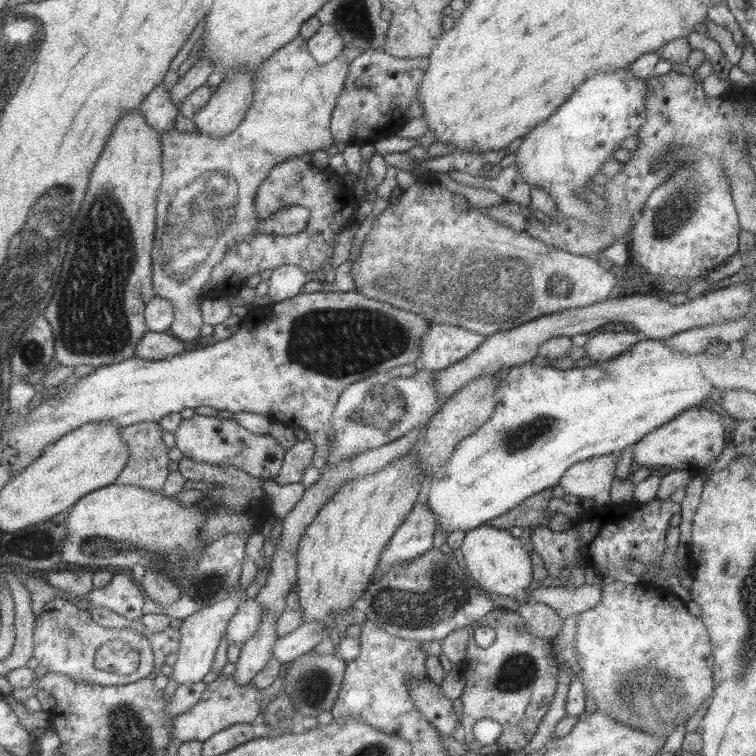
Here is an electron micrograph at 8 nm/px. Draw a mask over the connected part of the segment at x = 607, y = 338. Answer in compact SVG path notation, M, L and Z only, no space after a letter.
M600 332L585 344L588 358L595 361L606 361L616 358L638 344L638 336L634 332Z

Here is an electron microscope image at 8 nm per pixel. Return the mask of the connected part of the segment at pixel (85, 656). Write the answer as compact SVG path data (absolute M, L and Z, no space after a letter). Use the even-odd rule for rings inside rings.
M55 598L44 605L41 617L36 619L33 641L33 658L48 672L62 674L72 682L92 682L104 687L126 685L149 676L155 666L152 646L144 632L132 628L104 628L92 620L91 613L85 607L64 598ZM114 639L126 642L140 654L140 666L136 672L122 676L94 667L94 658L100 646Z

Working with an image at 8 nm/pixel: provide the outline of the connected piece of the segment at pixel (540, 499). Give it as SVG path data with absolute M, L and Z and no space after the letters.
M547 488L538 494L533 494L510 512L489 520L486 525L508 530L512 526L525 529L528 526L550 524L546 517L549 514L550 499L553 497L552 490L553 488Z

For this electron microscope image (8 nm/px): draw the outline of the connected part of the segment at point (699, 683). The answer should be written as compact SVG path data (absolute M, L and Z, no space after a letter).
M640 580L636 584L622 581L614 581L609 584L603 583L602 598L600 602L590 610L581 612L578 617L578 629L572 643L575 649L575 657L572 662L582 668L583 686L586 692L594 698L597 710L604 711L604 714L616 722L622 722L632 728L640 728L644 732L658 733L659 735L669 736L678 724L688 722L700 709L700 705L706 699L714 696L714 654L710 642L709 632L706 625L698 615L690 615L686 602L676 596L669 587L659 587L650 580Z

